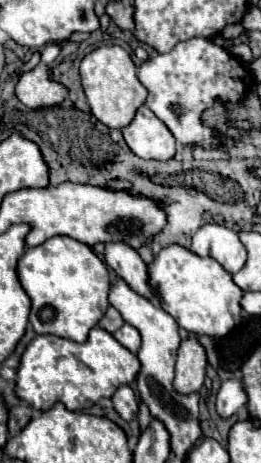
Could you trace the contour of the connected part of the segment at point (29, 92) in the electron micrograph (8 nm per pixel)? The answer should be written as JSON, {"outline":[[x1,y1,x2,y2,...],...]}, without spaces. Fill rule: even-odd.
{"outline":[[38,64,30,72,20,74,16,84,16,98,28,108,48,108,62,104,68,98,68,88,62,82,50,80,48,66]]}

